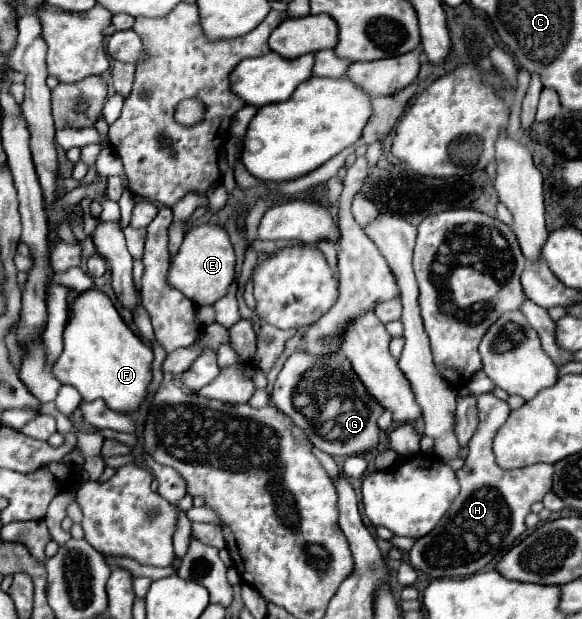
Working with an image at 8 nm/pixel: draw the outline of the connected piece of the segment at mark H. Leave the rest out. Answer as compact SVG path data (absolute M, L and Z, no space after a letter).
M481 393L477 403L479 427L469 441L465 465L457 471L461 493L441 523L429 535L417 539L409 551L411 567L429 577L469 577L485 569L497 555L509 551L507 547L511 547L525 531L525 517L529 515L531 505L543 501L547 491L551 491L553 465L535 463L523 469L505 471L495 463L491 443L497 429L507 421L511 409L507 401L497 399L493 393Z

